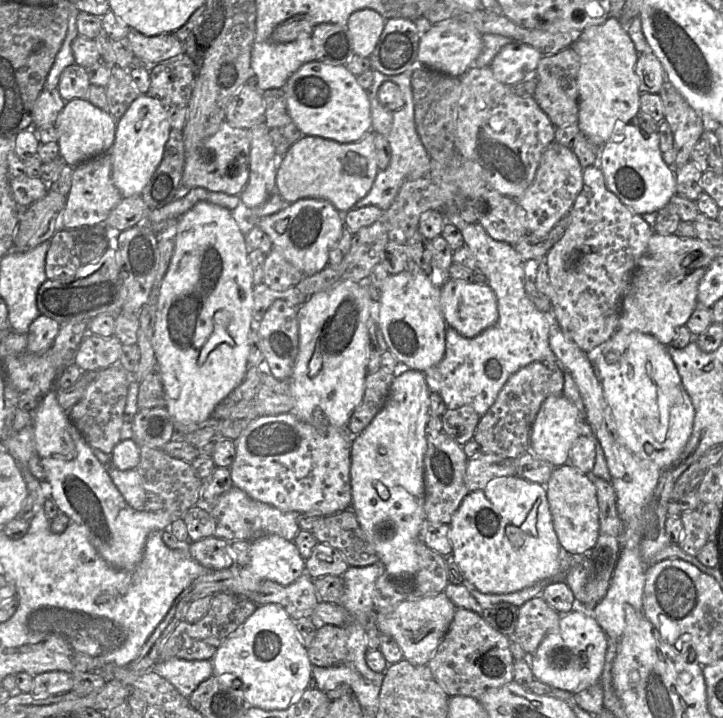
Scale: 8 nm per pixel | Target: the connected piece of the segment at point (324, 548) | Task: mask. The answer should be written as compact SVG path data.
M319 542L305 560L305 572L313 579L326 575L342 576L348 567L349 564L338 549Z

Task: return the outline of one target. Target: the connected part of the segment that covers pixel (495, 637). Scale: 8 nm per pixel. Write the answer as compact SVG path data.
M457 608L453 620L428 662L434 679L449 696L478 700L486 691L513 681L514 659L508 637L492 628L478 613Z

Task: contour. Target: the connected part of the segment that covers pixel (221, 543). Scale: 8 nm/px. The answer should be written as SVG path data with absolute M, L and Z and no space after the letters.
M214 536L190 542L189 553L202 566L215 571L234 564L228 542Z

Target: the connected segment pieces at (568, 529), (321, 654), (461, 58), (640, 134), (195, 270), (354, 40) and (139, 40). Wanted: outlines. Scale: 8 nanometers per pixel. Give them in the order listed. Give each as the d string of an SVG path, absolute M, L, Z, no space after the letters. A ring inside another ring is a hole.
M567 463L554 469L545 489L561 549L570 554L590 551L597 543L600 526L597 491L589 475Z
M326 624L317 630L311 645L306 649L313 666L332 667L342 664L348 656L346 629Z
M446 19L432 24L420 35L416 60L429 68L453 77L463 76L482 50L482 34L472 25L457 19Z
M633 124L620 125L620 128L616 129L610 140L601 147L599 168L603 173L607 188L615 194L624 205L638 215L658 212L670 202L673 196L677 195L675 172L674 169L668 166L663 160L658 131L647 133Z
M205 201L198 202L177 220L177 223L173 229L173 236L174 251L168 269L163 277L158 295L153 348L156 364L160 369L163 383L165 393L165 408L175 423L175 433L177 434L180 427L186 427L190 424L203 423L209 419L212 416L217 404L227 398L230 393L241 383L249 367L248 335L251 329L253 329L252 309L254 303L254 284L252 278L252 269L248 259L245 236L242 234L239 226L233 219L230 210Z
M365 8L353 12L347 22L353 52L370 57L384 29L386 19L373 9Z
M130 28L126 36L135 57L149 64L159 64L184 53L184 44L173 33L146 36Z

